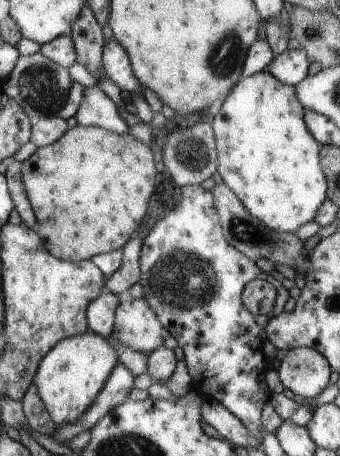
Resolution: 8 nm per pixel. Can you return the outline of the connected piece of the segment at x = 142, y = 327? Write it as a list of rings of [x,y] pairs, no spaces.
[[[128,291],[122,292],[111,337],[147,355],[164,345],[169,336],[144,298],[134,299]]]

